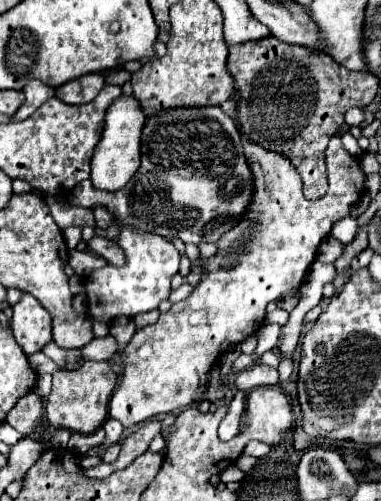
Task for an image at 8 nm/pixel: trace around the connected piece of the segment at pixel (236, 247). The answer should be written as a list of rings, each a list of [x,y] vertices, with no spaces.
[[[247,135],[241,137],[241,143],[243,153],[247,157],[247,165],[253,173],[253,187],[255,187],[251,195],[251,219],[239,219],[239,223],[217,241],[217,253],[205,259],[203,265],[205,271],[201,273],[201,281],[193,287],[193,293],[187,299],[173,303],[167,313],[159,315],[157,323],[139,329],[133,335],[127,349],[115,357],[115,365],[121,367],[121,383],[111,397],[109,415],[113,419],[119,419],[123,427],[133,427],[149,417],[165,415],[199,403],[203,399],[207,373],[213,361],[227,347],[243,343],[247,337],[259,331],[265,319],[267,303],[299,291],[311,263],[317,257],[319,243],[329,237],[333,223],[349,215],[349,211],[359,203],[361,195],[365,193],[365,171],[361,167],[361,161],[345,151],[341,135],[333,135],[329,139],[325,151],[329,189],[317,201],[305,199],[303,181],[299,179],[299,171],[295,171],[291,159],[251,143]]]

